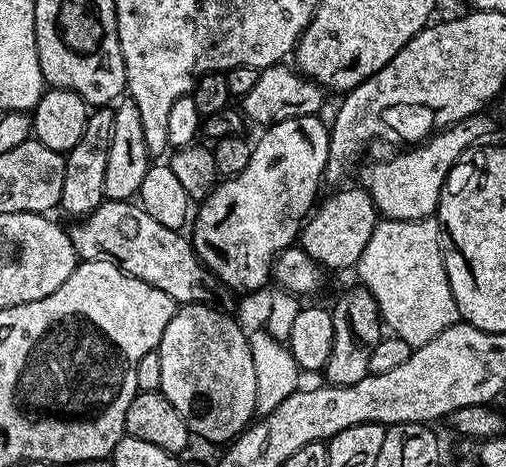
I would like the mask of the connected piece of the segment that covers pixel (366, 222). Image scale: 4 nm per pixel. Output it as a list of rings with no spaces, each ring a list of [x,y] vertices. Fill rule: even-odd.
[[[342,186],[331,191],[334,193],[326,201],[323,199],[311,211],[308,219],[303,223],[300,233],[302,251],[308,253],[313,258],[314,263],[323,269],[353,269],[364,252],[364,246],[368,244],[373,230],[380,221],[378,207],[372,202],[372,198],[367,194],[365,188],[361,186],[346,187]]]

